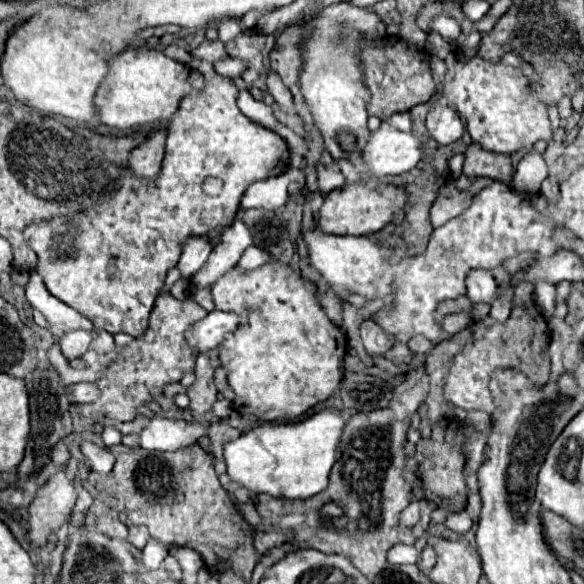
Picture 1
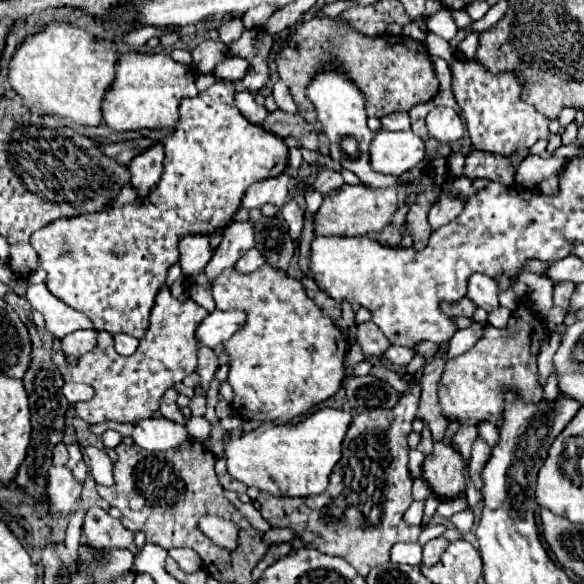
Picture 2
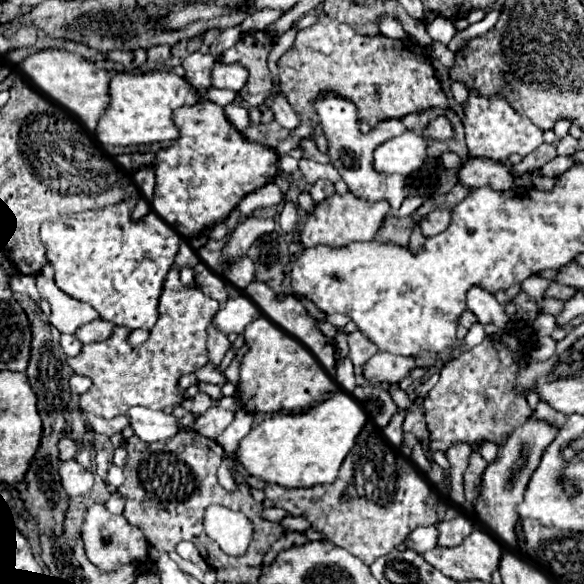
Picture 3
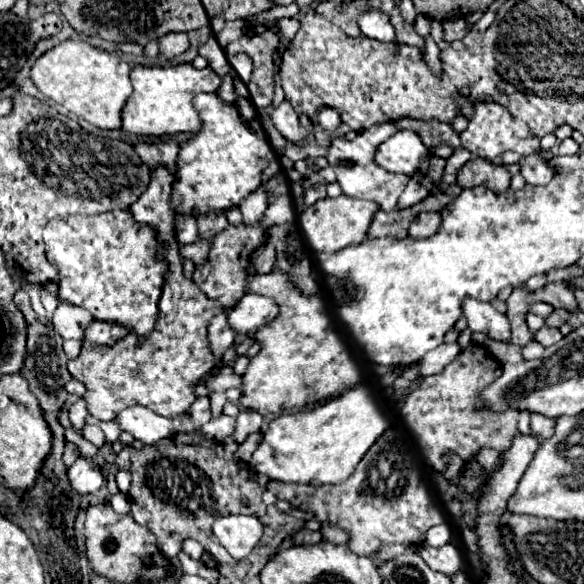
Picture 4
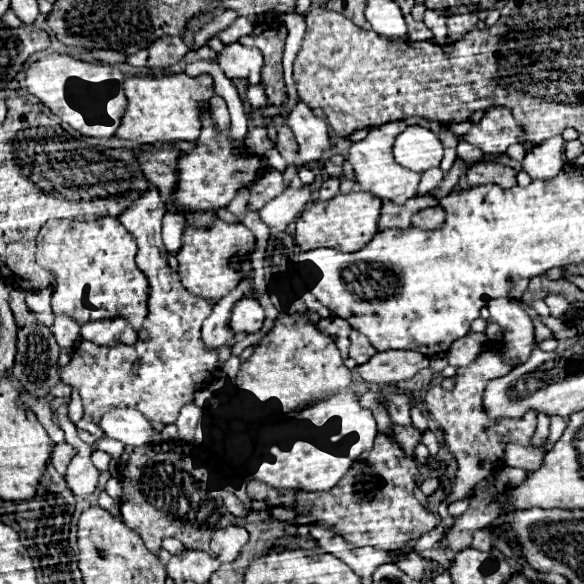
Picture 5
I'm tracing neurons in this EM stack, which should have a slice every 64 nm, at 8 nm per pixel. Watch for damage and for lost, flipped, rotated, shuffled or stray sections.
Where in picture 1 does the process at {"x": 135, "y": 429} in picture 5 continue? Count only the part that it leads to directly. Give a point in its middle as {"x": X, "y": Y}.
{"x": 161, "y": 434}

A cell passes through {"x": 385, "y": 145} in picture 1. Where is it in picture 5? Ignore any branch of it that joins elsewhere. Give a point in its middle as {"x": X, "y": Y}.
{"x": 417, "y": 149}

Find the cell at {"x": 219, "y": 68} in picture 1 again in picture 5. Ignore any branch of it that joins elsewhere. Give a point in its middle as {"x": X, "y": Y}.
{"x": 236, "y": 61}

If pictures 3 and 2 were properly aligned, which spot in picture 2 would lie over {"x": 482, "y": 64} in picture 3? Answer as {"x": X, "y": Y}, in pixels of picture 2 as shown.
{"x": 486, "y": 59}

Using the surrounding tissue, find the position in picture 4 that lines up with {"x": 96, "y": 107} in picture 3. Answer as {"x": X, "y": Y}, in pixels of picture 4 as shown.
{"x": 116, "y": 90}

